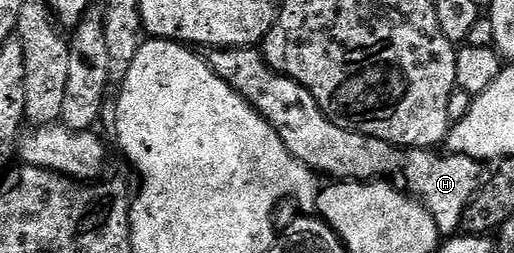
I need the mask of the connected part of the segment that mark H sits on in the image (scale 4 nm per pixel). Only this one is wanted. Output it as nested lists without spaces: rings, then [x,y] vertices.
[[[222,47],[208,52],[207,62],[209,68],[216,73],[239,97],[243,97],[254,107],[256,111],[279,133],[283,145],[293,154],[298,163],[304,165],[310,172],[322,171],[333,181],[388,181],[398,191],[408,192],[414,199],[420,199],[421,203],[431,213],[431,217],[437,226],[437,232],[443,237],[453,237],[461,231],[461,221],[467,205],[475,197],[477,188],[483,182],[481,175],[482,160],[472,159],[466,155],[436,155],[433,149],[406,149],[396,147],[393,143],[379,141],[379,137],[364,135],[351,129],[343,129],[335,125],[323,113],[323,109],[311,97],[311,93],[303,85],[285,75],[278,75],[265,60],[260,50],[252,47]]]

